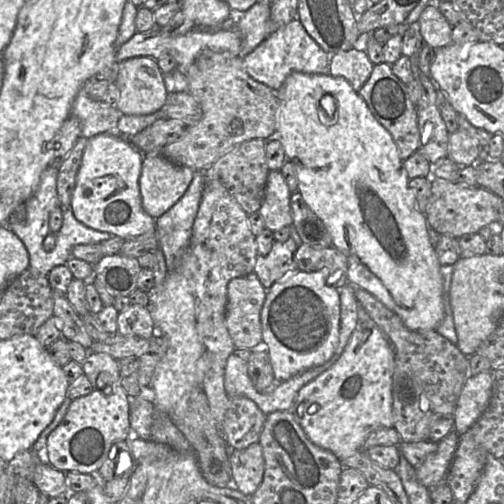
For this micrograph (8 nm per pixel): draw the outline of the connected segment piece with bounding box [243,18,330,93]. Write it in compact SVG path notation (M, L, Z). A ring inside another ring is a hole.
M298 18L271 33L256 49L243 57L245 71L256 81L278 92L292 72L330 74L330 55L306 32Z

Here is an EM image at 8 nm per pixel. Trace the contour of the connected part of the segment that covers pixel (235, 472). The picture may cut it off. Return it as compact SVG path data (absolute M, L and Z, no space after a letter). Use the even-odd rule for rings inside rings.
M253 443L230 454L232 477L237 488L245 495L252 496L262 483L265 461L260 443Z

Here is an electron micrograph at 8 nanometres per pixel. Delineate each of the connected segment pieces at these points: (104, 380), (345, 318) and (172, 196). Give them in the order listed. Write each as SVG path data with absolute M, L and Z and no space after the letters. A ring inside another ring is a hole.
M89 351L81 367L94 389L102 390L120 379L118 361L109 354Z
M348 282L338 289L340 293L340 334L335 353L332 358L326 362L329 363L331 361L331 366L333 366L342 355L352 333L357 328L358 321L358 301L353 285Z
M144 155L139 189L143 210L159 218L184 195L194 171L176 164L162 155Z

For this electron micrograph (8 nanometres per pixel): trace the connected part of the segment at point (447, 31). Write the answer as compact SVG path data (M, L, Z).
M435 2L428 5L419 19L419 32L425 44L435 48L442 48L452 43L452 26L441 14Z

